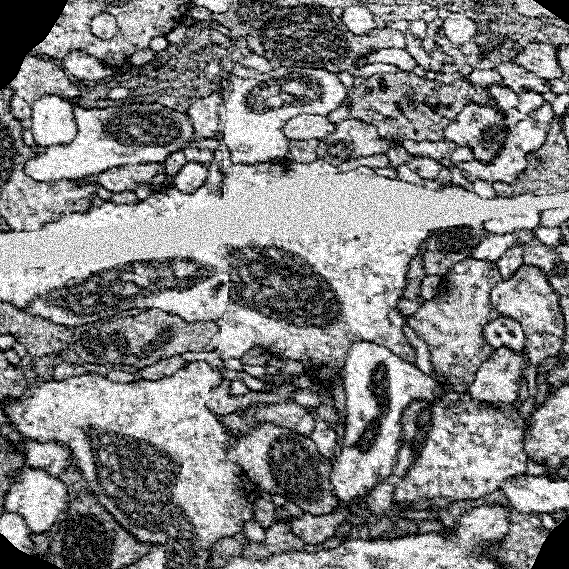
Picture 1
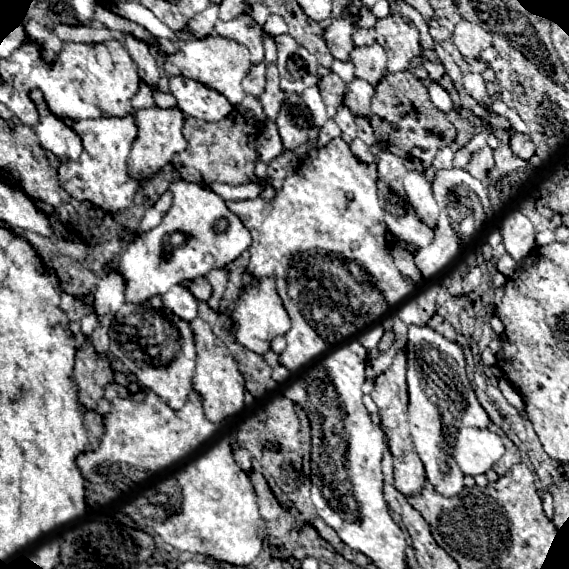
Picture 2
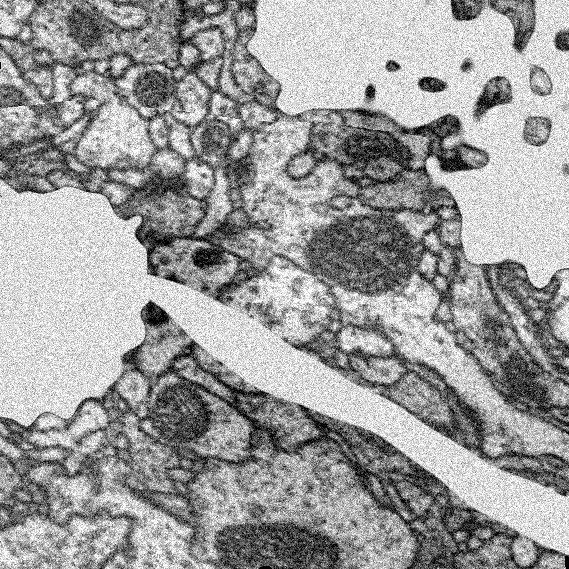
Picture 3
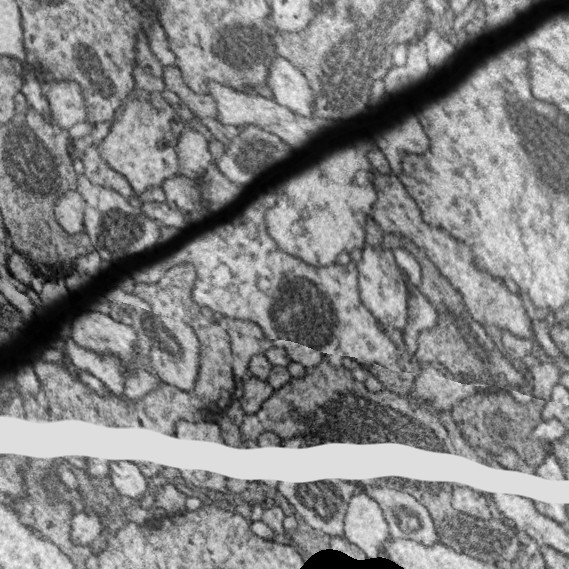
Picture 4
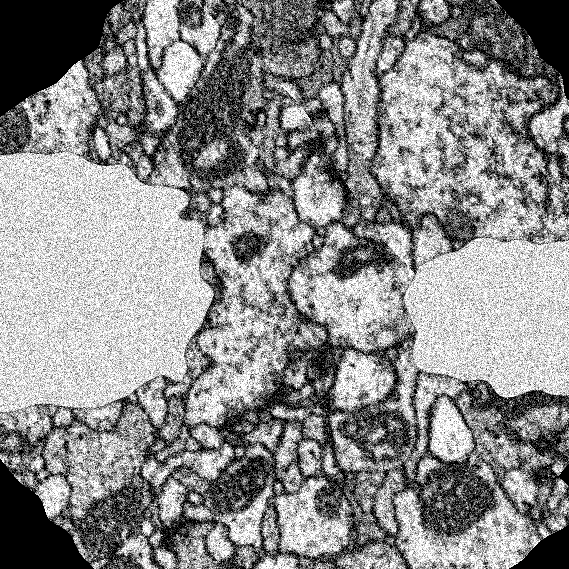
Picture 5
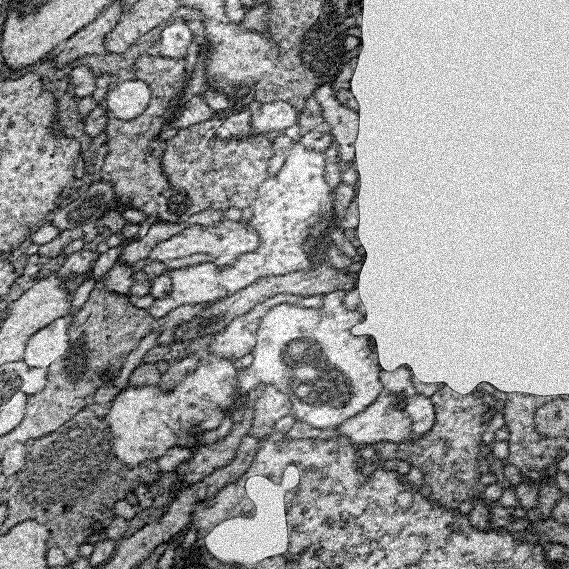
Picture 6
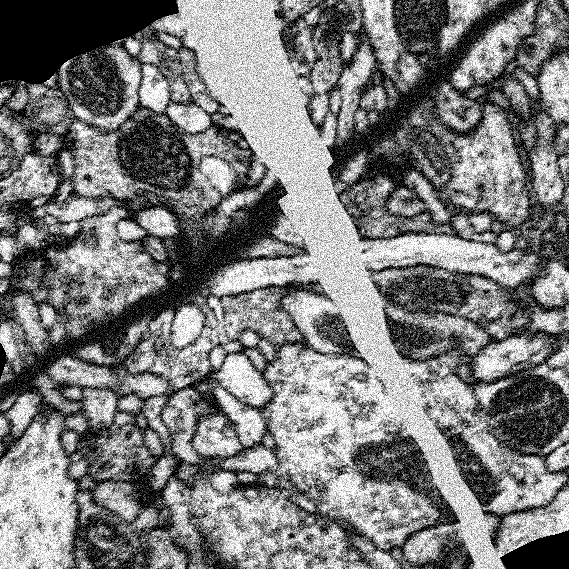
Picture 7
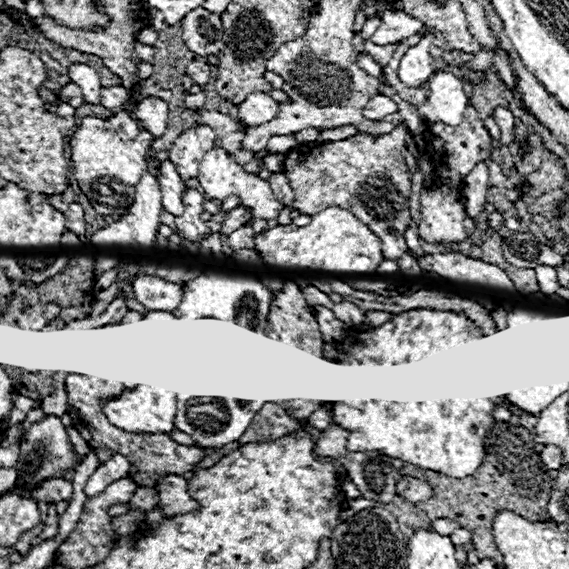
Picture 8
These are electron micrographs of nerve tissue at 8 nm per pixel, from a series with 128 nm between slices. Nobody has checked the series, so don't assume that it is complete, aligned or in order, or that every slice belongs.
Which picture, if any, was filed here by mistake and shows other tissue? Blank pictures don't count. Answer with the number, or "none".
7

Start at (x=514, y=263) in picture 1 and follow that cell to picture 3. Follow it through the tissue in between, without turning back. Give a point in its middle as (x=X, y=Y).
(x=158, y=131)

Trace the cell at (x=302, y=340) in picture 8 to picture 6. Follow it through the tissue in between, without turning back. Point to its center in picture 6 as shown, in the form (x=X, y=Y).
(x=272, y=405)

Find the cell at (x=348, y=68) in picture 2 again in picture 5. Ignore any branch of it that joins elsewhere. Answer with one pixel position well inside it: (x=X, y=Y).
(x=199, y=513)

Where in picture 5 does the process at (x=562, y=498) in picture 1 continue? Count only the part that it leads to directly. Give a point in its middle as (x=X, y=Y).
(x=450, y=439)

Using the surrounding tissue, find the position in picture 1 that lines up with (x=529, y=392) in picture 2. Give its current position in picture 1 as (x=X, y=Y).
(x=77, y=51)

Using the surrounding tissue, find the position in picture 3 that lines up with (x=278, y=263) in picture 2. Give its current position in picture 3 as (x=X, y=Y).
(x=277, y=254)

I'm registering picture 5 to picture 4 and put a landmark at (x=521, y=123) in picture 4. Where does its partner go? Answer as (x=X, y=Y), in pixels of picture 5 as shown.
(x=502, y=153)

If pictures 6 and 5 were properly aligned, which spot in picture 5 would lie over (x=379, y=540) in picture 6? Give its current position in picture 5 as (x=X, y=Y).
(x=530, y=194)

